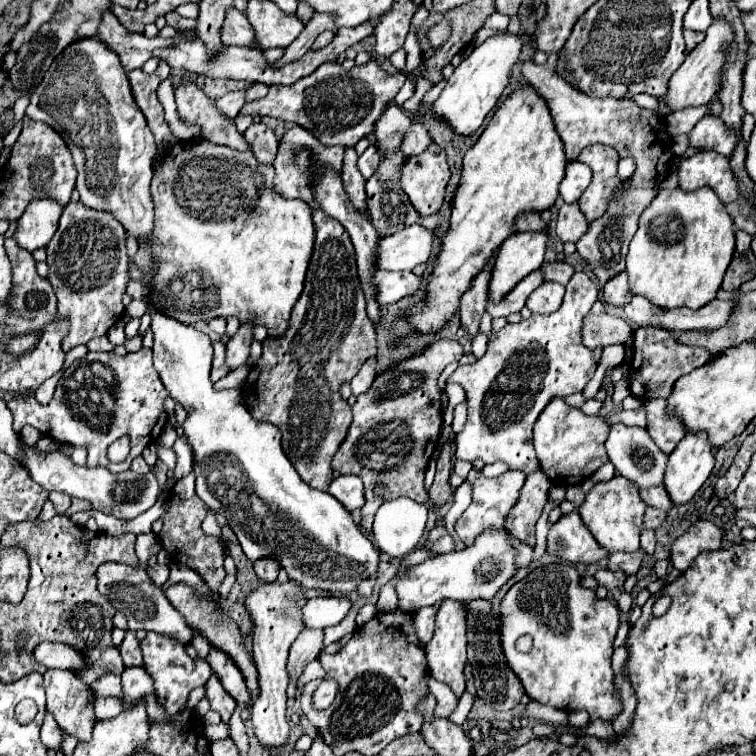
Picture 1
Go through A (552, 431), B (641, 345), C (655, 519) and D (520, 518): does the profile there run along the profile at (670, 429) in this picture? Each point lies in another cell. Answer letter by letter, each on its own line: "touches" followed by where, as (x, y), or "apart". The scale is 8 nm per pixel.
A: apart
B: touches (655, 398)
C: apart
D: apart

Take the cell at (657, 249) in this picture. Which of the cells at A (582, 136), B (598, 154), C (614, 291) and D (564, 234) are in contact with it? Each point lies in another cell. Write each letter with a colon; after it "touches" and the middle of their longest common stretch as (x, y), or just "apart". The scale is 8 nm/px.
A: touches (636, 229)
B: apart
C: touches (628, 282)
D: apart

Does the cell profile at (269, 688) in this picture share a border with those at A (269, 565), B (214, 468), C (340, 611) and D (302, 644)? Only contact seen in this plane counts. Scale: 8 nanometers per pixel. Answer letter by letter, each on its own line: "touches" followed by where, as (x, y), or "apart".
A: touches (267, 581)
B: touches (298, 582)
C: touches (302, 614)
D: touches (288, 653)

